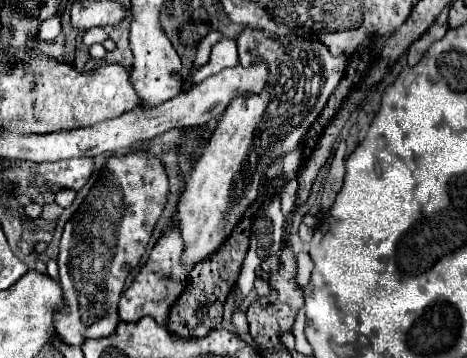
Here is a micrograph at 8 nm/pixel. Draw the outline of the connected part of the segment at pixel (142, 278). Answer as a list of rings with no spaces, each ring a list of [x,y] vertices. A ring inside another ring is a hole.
[[[168,229],[152,249],[146,265],[140,269],[132,285],[122,293],[120,303],[118,303],[118,317],[120,321],[138,321],[142,317],[152,317],[158,325],[166,325],[170,307],[178,299],[186,277],[188,277],[188,267],[180,265],[180,255],[182,255],[182,237],[176,229]]]

